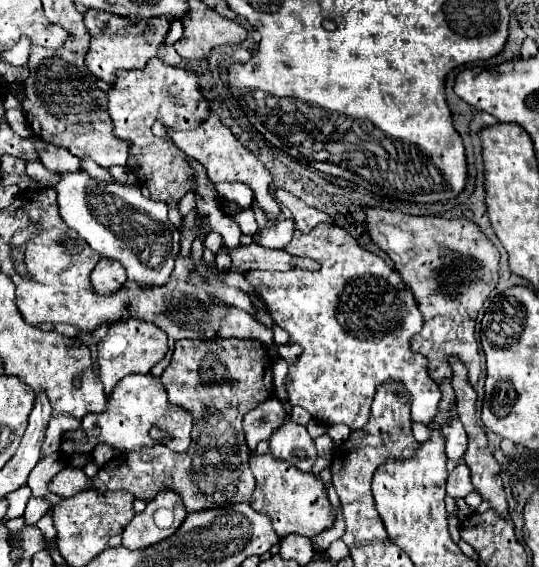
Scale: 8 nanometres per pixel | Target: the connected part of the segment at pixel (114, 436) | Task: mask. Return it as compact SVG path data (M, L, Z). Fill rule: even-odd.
M130 374L130 376L122 378L116 384L114 392L108 396L106 412L88 414L88 416L92 418L92 422L86 424L88 432L76 432L76 434L72 434L72 438L64 436L62 448L66 446L66 442L70 442L72 452L90 454L92 448L96 446L96 442L106 442L106 444L118 448L120 452L138 450L142 446L152 446L154 444L154 440L148 436L148 430L154 424L158 428L162 428L170 436L170 440L167 440L166 444L170 450L182 453L186 452L190 446L190 432L192 432L192 416L190 416L190 412L186 412L180 406L170 404L160 378L156 378L152 374Z

